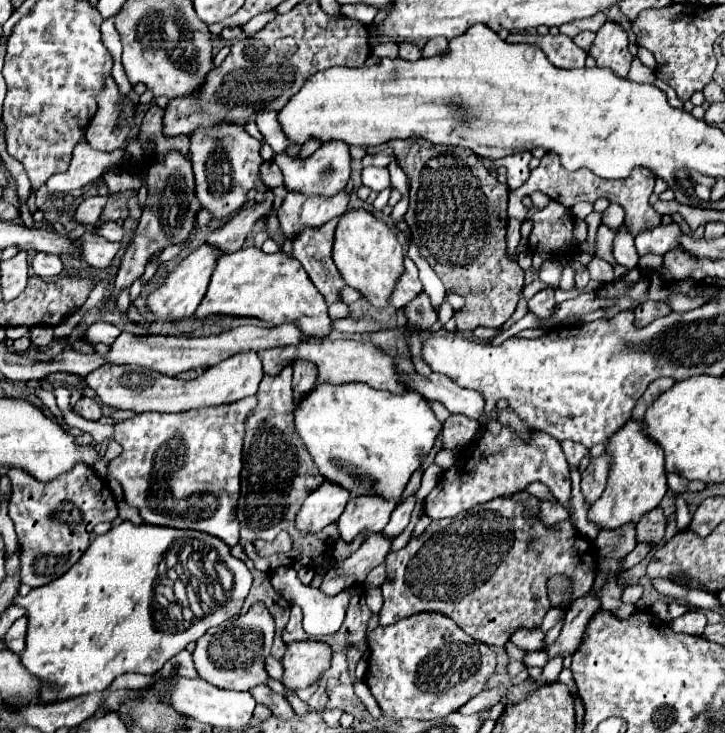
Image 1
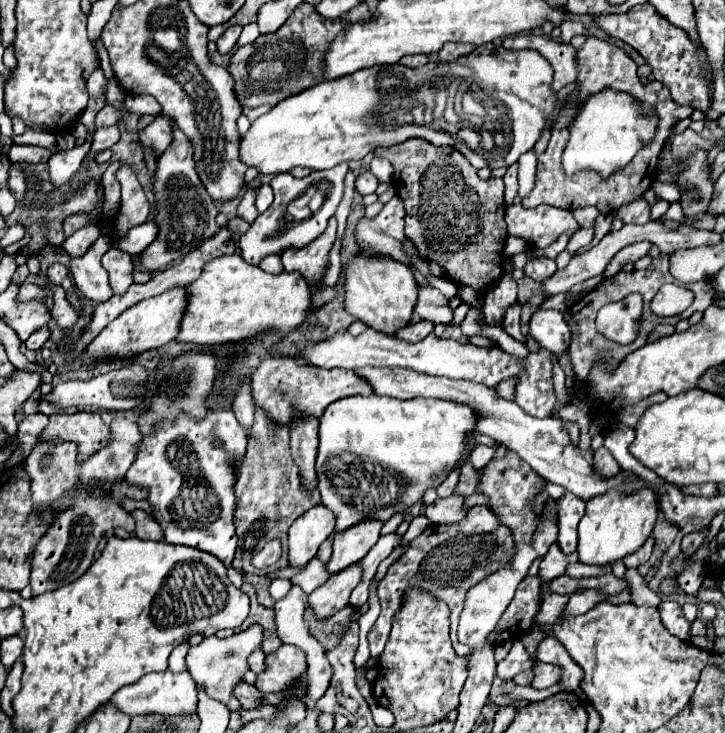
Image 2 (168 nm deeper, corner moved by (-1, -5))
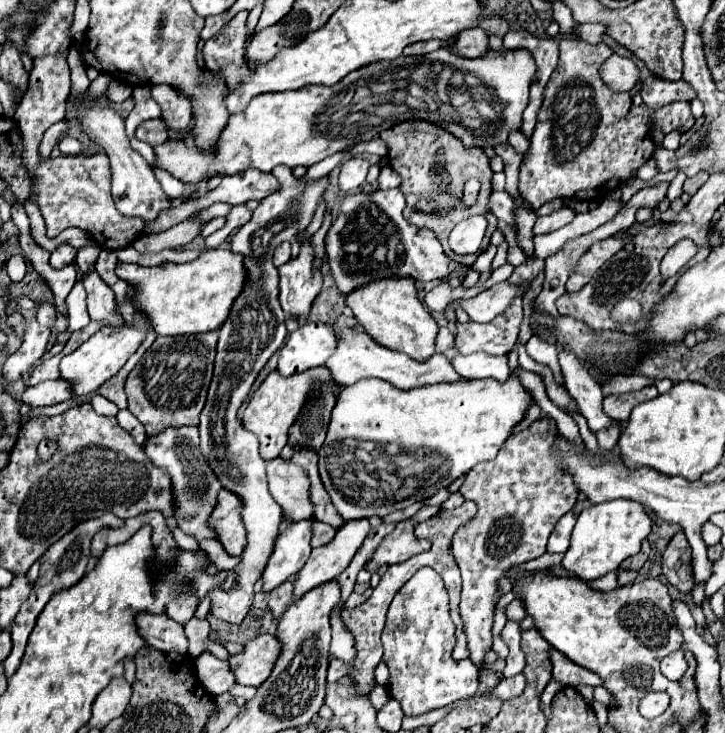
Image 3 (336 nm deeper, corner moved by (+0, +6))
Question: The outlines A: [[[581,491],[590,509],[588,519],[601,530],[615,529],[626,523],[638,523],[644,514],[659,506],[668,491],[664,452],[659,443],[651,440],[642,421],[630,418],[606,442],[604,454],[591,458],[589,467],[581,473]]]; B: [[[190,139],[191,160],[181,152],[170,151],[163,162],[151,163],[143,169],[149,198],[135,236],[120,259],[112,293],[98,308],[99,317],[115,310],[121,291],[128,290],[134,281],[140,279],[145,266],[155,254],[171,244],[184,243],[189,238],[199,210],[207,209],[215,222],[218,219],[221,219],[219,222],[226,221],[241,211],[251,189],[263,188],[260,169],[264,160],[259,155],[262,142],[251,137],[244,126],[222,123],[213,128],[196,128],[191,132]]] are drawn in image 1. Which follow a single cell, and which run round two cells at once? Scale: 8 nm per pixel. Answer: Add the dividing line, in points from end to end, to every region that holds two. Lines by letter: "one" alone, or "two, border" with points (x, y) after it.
A: two, border (603, 454), (609, 459), (605, 486), (599, 498), (591, 506)
B: two, border (191, 160), (194, 197), (202, 207)

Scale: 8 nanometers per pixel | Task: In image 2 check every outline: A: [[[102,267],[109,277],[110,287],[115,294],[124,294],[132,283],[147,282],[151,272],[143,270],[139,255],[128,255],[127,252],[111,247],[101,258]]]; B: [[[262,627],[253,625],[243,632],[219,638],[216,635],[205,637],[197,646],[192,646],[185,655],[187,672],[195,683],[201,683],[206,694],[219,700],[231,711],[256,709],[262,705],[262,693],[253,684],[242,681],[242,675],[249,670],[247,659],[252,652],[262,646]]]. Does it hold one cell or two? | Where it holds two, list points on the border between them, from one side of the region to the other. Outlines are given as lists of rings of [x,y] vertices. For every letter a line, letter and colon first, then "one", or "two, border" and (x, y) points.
A: two, border (131, 255), (132, 269), (133, 282)
B: two, border (241, 681), (232, 688), (232, 694), (242, 707)

